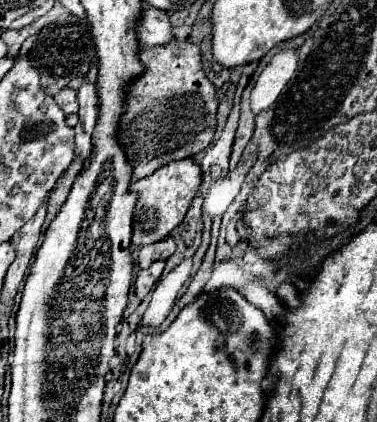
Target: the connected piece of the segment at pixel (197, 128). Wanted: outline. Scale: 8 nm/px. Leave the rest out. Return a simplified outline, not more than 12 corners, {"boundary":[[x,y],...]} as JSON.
{"boundary":[[200,48],[138,56],[118,134],[136,180],[214,136]]}

